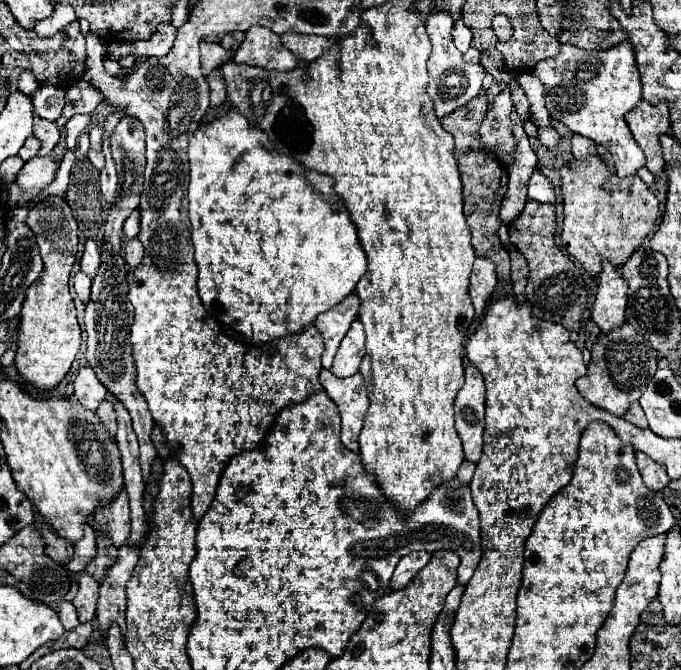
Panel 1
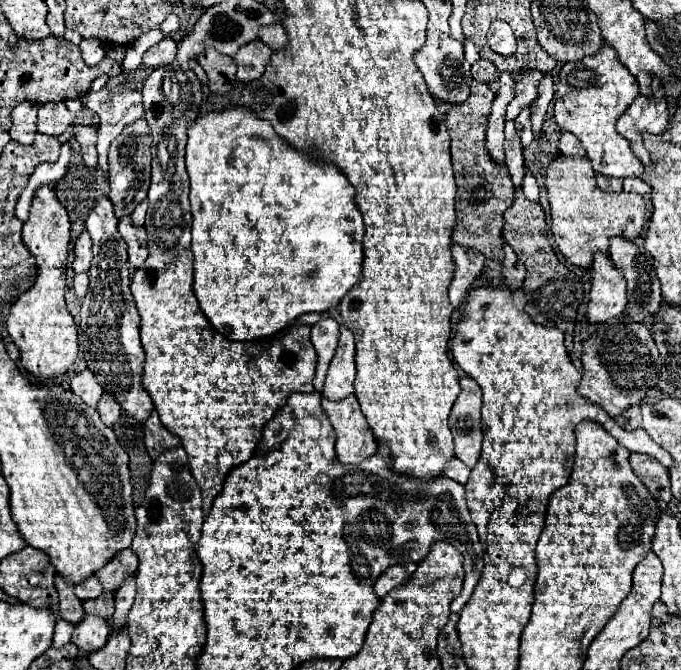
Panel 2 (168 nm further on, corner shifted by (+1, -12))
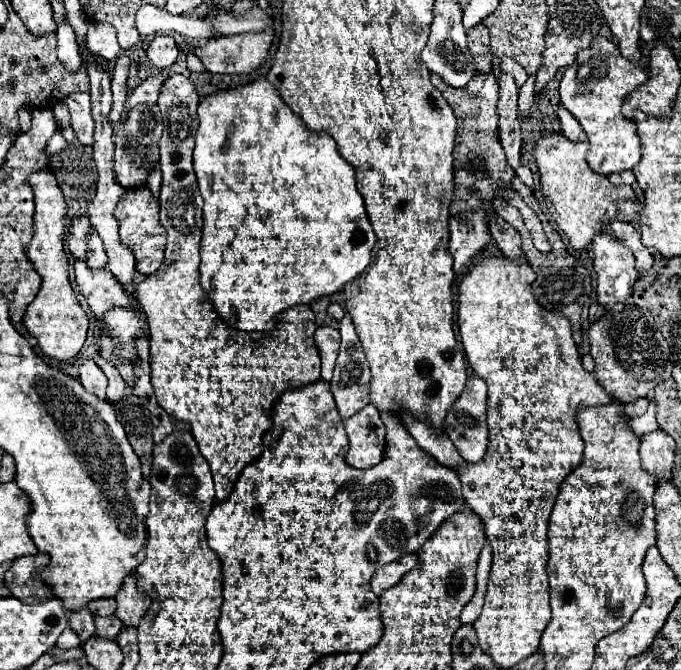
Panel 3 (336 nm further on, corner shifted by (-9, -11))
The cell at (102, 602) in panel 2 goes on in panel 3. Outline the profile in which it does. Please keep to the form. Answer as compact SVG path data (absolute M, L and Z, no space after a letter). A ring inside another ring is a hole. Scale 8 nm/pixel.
M96 615L94 623L96 623L96 635L108 637L108 639L114 639L120 633L120 629L124 627L124 623L116 615L108 615L108 617Z

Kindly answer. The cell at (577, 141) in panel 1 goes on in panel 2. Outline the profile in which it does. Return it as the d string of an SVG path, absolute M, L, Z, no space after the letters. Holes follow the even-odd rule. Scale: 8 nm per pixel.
M560 130L558 148L560 148L560 152L566 154L566 156L580 156L580 154L584 156L584 154L586 154L584 148L582 148L582 144L580 144L580 140L578 140L572 132L568 132L568 130Z

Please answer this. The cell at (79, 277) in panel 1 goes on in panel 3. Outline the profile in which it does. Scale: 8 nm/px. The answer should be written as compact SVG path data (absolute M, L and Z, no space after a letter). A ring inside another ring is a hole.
M92 231L90 241L88 241L88 267L96 269L96 267L104 267L106 265L106 255L104 255L104 247L102 241L98 237L96 231Z

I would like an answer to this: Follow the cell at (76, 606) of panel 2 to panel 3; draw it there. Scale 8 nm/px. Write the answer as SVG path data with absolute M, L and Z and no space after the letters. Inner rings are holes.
M86 607L70 613L68 621L70 621L70 627L80 635L82 643L88 641L94 635L94 619L92 619L92 613Z

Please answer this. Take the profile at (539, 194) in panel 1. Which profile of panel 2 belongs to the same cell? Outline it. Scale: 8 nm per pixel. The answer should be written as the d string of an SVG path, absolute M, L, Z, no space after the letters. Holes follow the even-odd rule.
M526 170L524 174L524 180L522 180L522 190L524 190L524 196L532 202L538 202L538 184L536 184L536 178Z

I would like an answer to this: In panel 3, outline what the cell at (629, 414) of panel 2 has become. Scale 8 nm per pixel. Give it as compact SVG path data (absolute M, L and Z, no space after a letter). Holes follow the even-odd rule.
M636 399L636 401L628 403L628 405L624 405L624 413L628 417L640 417L648 409L648 403L650 403L648 399Z

